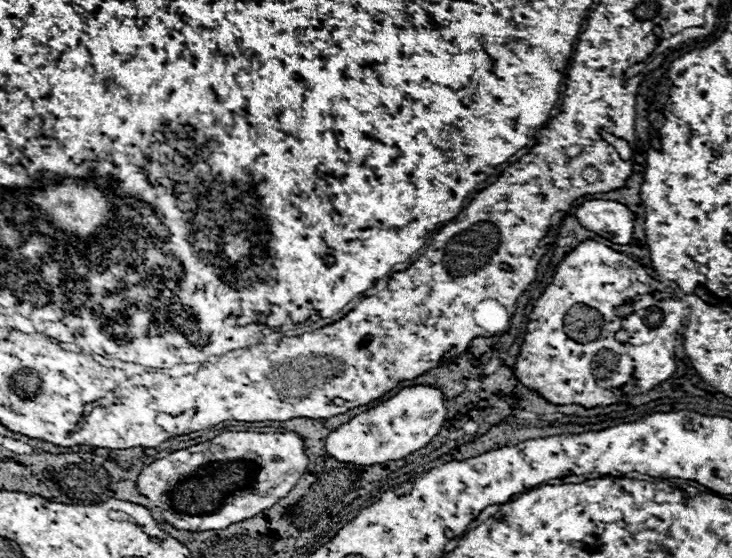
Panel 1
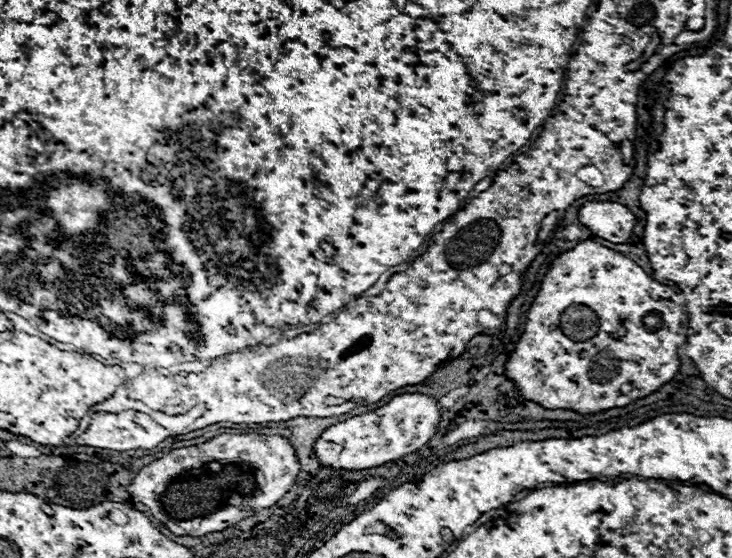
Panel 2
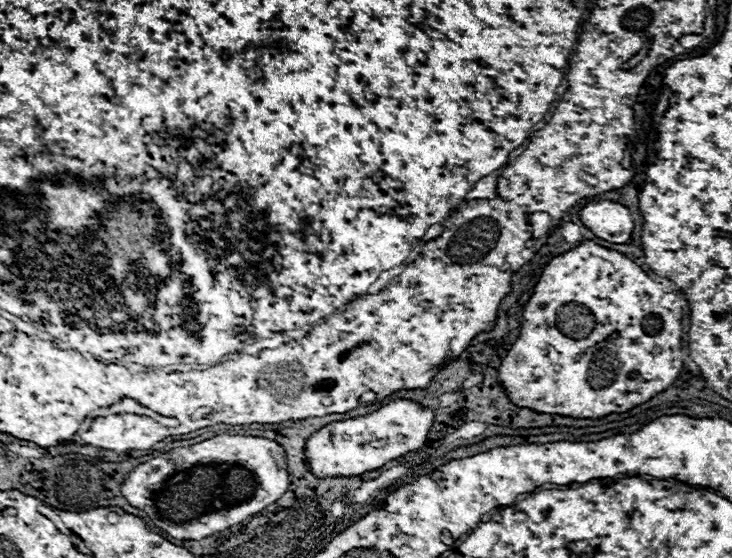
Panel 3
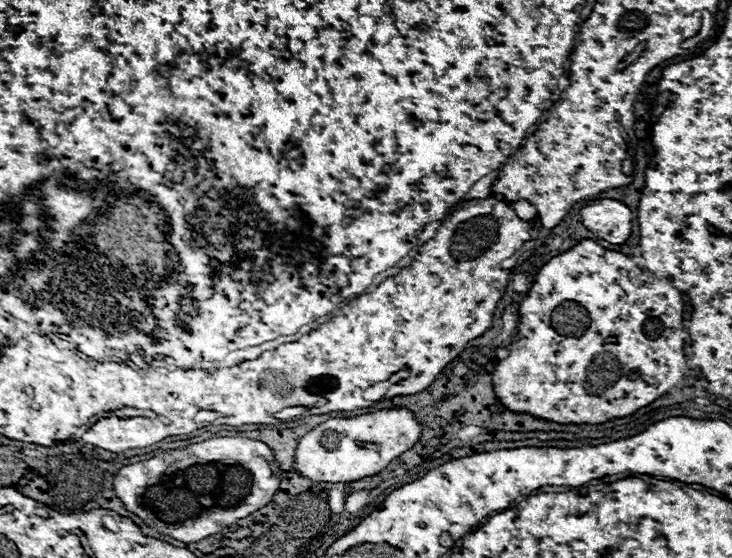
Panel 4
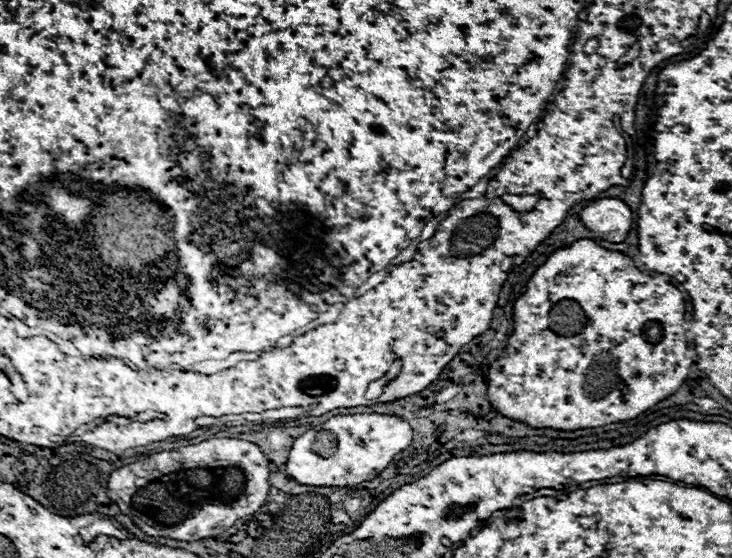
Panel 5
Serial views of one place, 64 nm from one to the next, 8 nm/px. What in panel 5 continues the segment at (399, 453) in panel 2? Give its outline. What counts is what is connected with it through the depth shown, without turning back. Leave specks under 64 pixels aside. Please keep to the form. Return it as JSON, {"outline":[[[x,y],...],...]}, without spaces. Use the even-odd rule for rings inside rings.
{"outline":[[[384,414],[332,416],[320,424],[320,428],[308,430],[294,440],[286,460],[286,476],[304,486],[352,488],[360,482],[376,478],[410,442],[412,430],[404,420]]]}

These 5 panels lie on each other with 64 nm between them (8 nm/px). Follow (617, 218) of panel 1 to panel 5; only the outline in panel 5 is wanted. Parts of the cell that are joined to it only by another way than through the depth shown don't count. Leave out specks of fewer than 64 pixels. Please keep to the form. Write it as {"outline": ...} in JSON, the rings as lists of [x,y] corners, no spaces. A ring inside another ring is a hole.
{"outline":[[[604,198],[586,206],[580,212],[580,218],[588,230],[600,232],[604,240],[610,242],[624,242],[632,226],[632,210],[618,198]]]}

